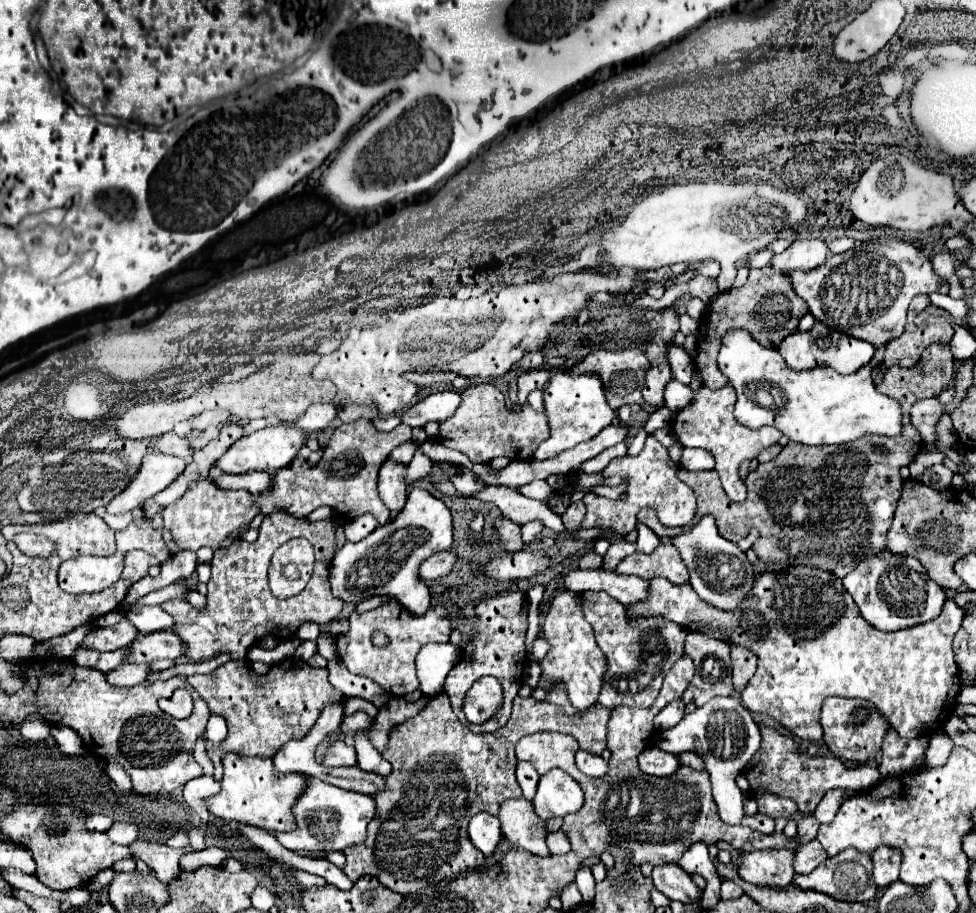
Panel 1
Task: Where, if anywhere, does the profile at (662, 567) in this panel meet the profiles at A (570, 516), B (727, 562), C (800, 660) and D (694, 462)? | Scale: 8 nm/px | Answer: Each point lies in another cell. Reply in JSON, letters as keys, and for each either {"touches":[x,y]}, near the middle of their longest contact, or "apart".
{"A":"apart","B":{"touches":[683,560]},"C":{"touches":[668,580]},"D":"apart"}

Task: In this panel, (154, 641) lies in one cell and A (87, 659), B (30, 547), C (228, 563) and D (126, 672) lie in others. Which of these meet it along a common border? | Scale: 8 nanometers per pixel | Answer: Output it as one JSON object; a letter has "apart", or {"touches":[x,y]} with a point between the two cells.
{"A":"apart","B":"apart","C":{"touches":[182,641]},"D":{"touches":[138,662]}}

